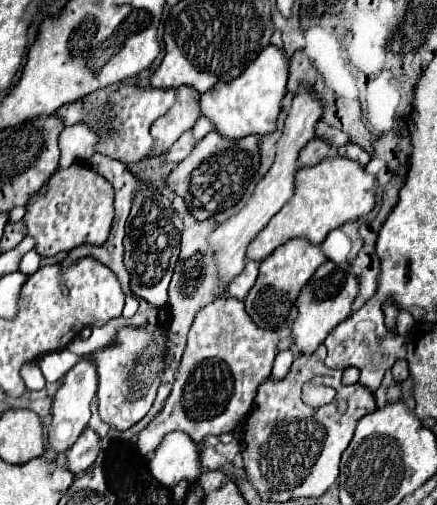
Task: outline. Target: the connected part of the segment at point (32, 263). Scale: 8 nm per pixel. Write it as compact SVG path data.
M29 250L27 254L23 254L23 258L19 260L19 272L25 274L25 276L31 276L39 270L39 260L41 256L37 254L37 250Z

